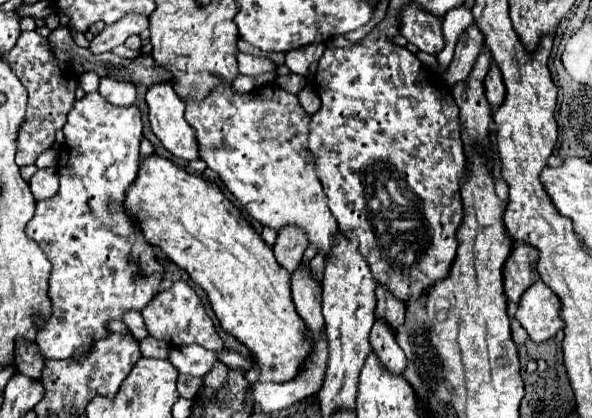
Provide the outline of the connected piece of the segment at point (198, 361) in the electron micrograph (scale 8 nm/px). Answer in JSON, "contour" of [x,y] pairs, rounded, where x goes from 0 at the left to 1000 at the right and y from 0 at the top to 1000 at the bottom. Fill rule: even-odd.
{"contour":[[[309,825],[306,835],[289,835],[285,864],[309,897],[346,902],[358,876],[370,864],[370,840],[340,835],[340,825]]]}

